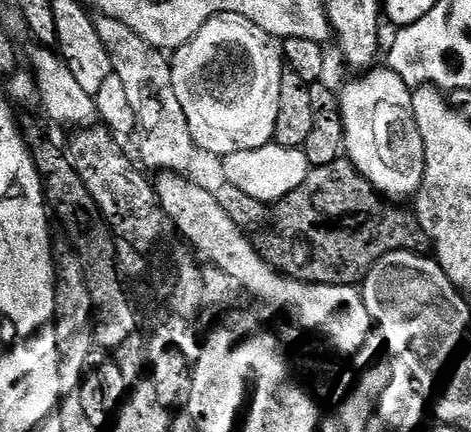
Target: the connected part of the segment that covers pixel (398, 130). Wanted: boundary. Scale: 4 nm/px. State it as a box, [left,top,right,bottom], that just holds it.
[338,67,425,199]

